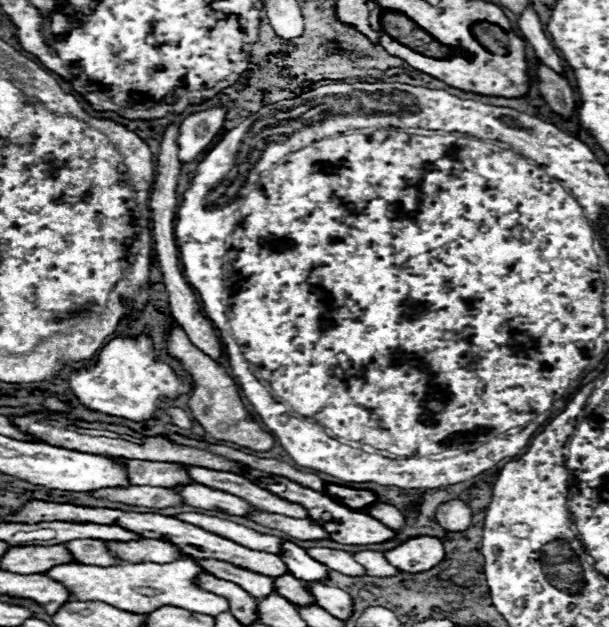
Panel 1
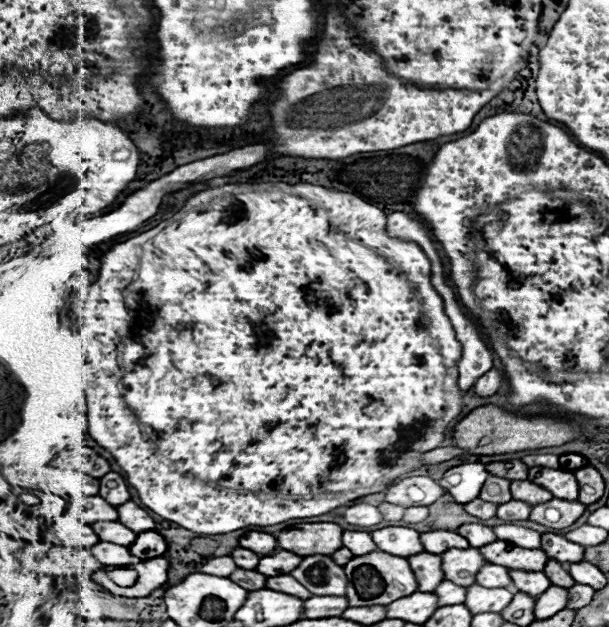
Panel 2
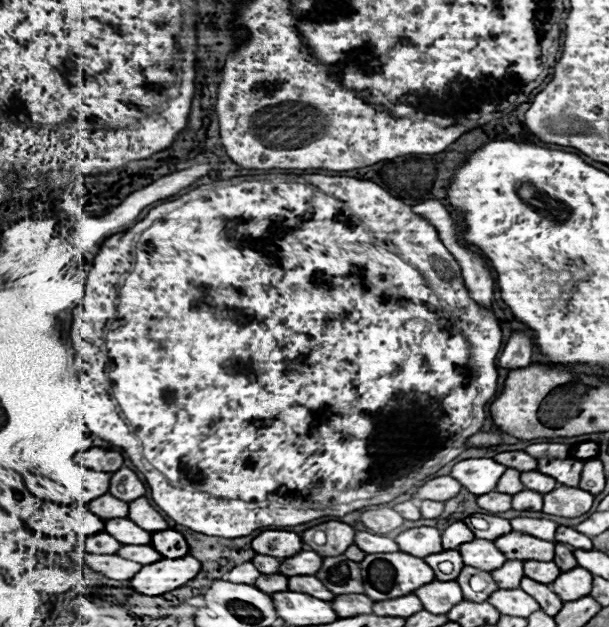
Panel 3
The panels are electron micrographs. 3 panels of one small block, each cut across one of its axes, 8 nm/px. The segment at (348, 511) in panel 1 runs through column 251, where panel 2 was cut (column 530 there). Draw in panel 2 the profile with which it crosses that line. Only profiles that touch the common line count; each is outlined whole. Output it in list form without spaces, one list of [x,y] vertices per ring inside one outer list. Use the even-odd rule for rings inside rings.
[[[530,468],[528,480],[534,484],[540,484],[542,488],[548,488],[554,496],[560,496],[562,500],[576,500],[578,498],[578,482],[574,478],[574,472],[570,470],[554,470],[554,468]]]

